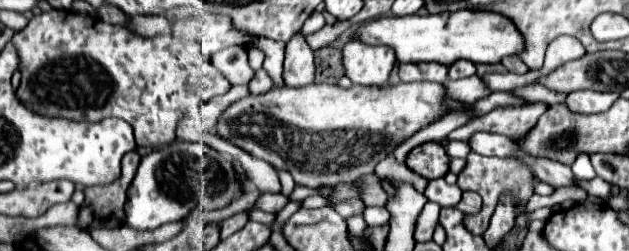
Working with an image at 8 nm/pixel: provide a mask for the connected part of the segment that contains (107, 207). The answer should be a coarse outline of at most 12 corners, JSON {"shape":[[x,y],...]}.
{"shape":[[140,154],[122,158],[106,186],[86,188],[78,228],[124,226],[126,190]]}

